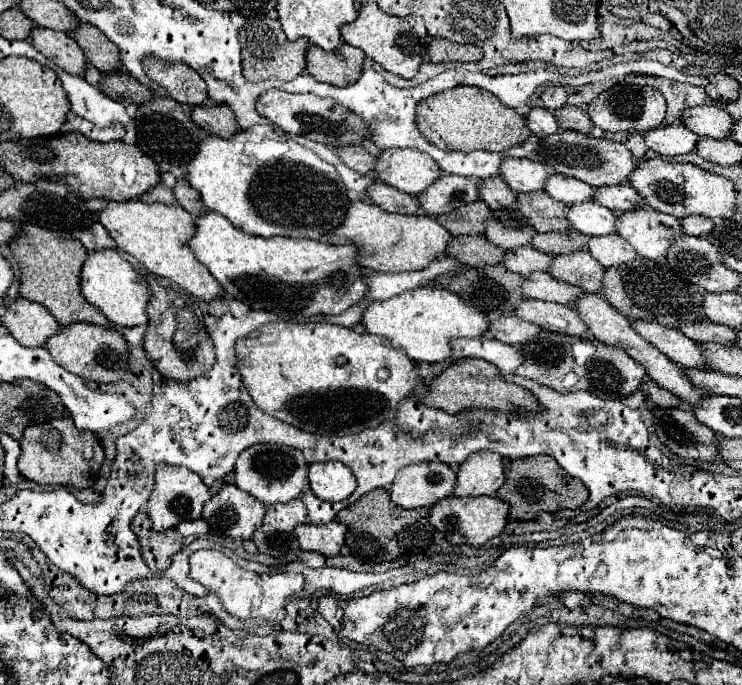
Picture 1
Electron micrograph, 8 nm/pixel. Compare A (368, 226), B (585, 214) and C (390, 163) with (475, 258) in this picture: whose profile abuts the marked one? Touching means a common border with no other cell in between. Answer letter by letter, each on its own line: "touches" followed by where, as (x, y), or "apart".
A: touches (448, 245)
B: apart
C: apart

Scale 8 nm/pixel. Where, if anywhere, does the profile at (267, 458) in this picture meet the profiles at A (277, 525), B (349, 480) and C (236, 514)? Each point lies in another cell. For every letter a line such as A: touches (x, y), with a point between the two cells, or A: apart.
A: touches (282, 502)
B: touches (307, 473)
C: touches (250, 494)

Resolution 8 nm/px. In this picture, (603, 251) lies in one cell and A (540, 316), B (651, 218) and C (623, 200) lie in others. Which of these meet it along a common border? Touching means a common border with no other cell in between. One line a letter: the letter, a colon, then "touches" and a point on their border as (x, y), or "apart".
A: apart
B: touches (629, 243)
C: apart

